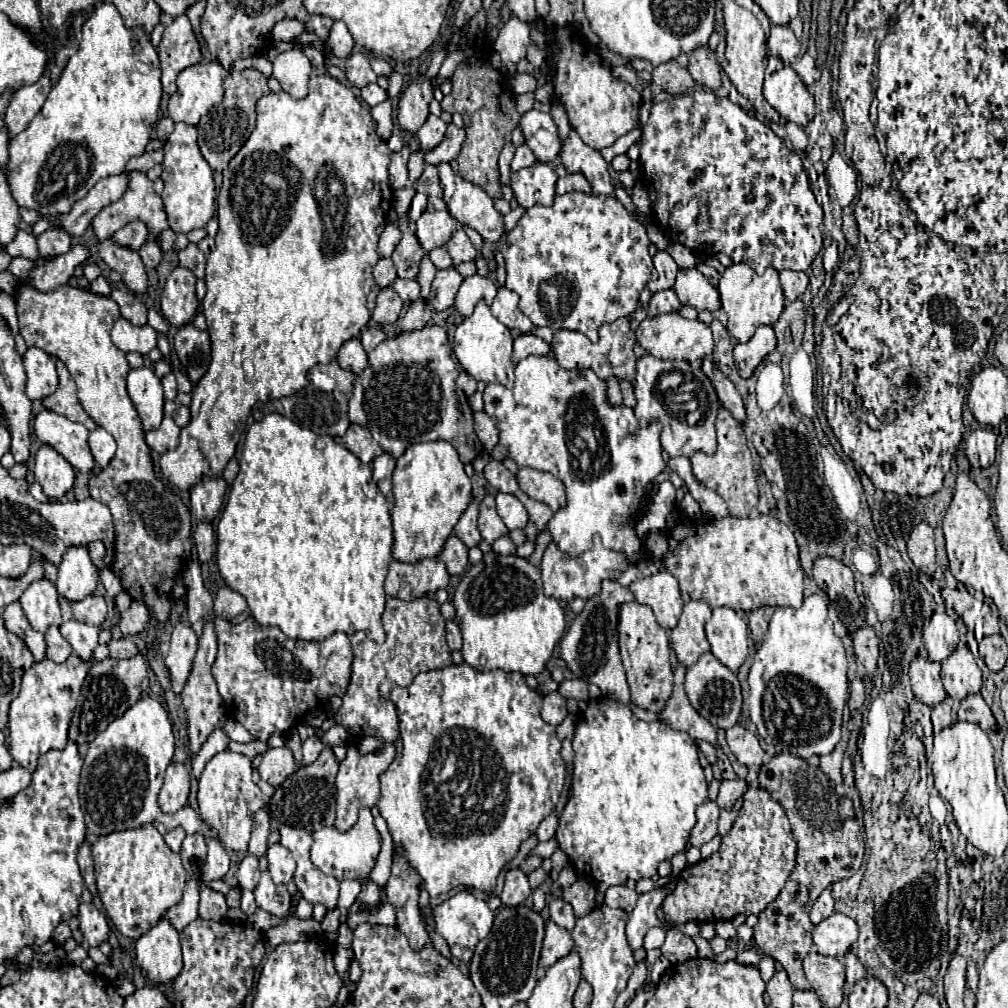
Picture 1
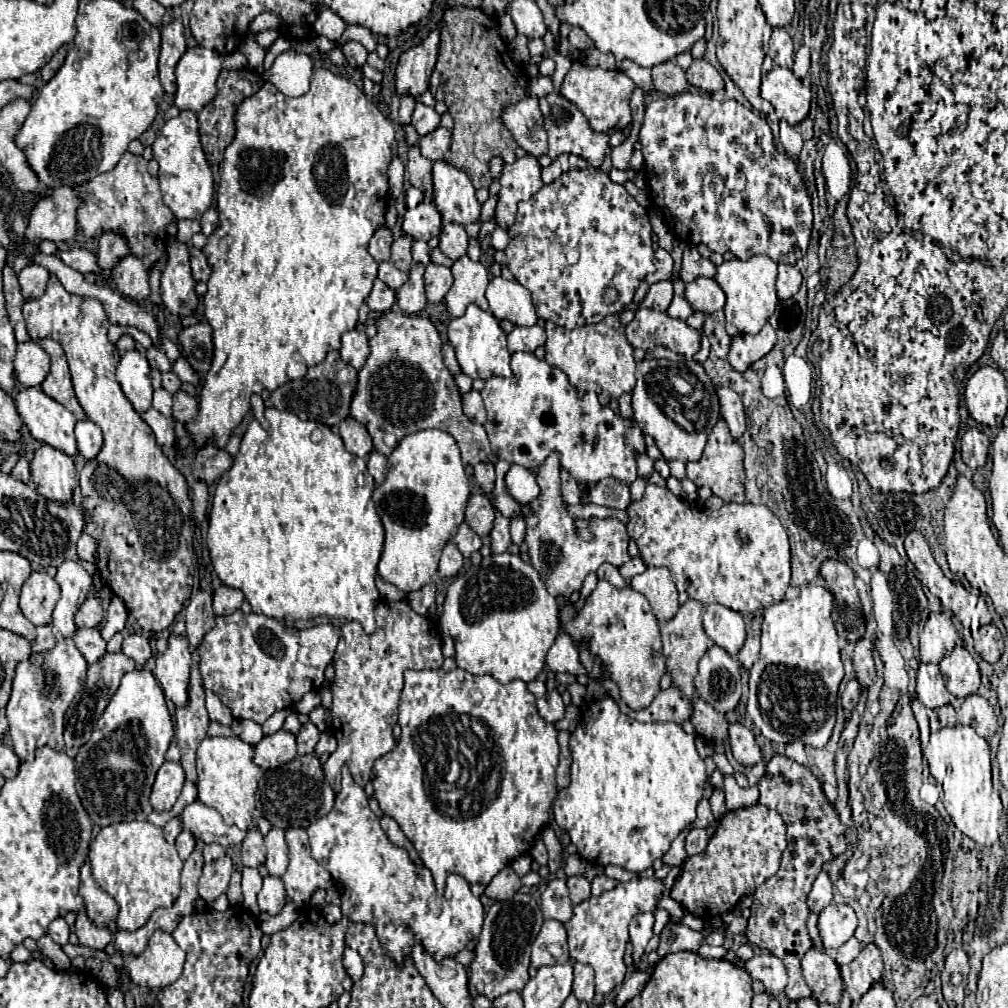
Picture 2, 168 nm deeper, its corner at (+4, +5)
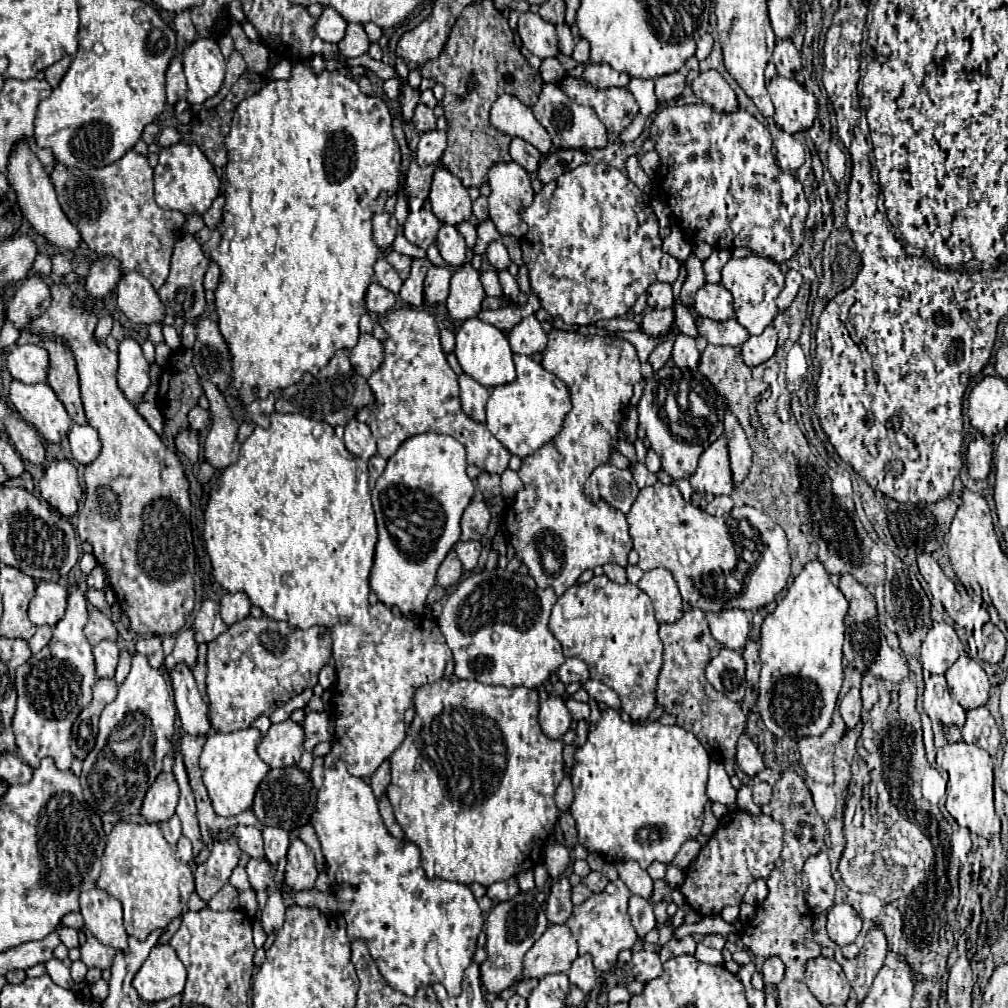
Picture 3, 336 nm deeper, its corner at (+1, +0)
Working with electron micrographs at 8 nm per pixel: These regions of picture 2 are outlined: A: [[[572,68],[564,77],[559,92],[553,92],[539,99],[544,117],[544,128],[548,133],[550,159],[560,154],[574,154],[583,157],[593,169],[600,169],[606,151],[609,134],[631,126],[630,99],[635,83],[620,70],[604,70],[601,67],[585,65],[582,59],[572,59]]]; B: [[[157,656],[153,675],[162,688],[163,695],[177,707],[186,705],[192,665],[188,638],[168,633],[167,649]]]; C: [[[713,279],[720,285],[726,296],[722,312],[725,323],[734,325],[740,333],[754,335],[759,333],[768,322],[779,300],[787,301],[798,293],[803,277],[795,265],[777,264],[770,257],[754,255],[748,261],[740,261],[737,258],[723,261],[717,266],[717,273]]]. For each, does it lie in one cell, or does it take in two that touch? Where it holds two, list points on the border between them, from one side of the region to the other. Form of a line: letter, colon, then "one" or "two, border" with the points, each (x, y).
A: two, border (557, 93), (567, 98), (583, 114), (587, 124), (595, 132), (608, 134)
B: one
C: two, border (777, 264), (776, 282), (774, 285), (779, 299)

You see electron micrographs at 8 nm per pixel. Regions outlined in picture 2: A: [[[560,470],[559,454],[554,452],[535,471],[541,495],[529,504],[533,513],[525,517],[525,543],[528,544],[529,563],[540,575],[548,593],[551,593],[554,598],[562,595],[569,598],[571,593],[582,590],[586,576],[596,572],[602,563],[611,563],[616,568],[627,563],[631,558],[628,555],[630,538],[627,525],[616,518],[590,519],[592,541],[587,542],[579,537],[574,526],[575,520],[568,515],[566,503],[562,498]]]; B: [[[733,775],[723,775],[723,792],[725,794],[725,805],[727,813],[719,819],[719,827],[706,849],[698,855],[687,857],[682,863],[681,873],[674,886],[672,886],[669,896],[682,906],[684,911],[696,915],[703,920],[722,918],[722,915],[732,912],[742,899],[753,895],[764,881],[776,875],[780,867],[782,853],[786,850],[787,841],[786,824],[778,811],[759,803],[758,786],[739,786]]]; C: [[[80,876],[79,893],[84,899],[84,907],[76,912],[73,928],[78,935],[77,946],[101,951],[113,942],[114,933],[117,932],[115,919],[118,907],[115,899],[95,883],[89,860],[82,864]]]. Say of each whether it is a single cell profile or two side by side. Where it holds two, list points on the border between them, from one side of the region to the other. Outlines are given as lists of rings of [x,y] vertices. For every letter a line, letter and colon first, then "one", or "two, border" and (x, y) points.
A: one
B: two, border (758, 802), (756, 801), (742, 808), (727, 810)
C: two, border (84, 906), (85, 912), (96, 924), (105, 926), (113, 933)

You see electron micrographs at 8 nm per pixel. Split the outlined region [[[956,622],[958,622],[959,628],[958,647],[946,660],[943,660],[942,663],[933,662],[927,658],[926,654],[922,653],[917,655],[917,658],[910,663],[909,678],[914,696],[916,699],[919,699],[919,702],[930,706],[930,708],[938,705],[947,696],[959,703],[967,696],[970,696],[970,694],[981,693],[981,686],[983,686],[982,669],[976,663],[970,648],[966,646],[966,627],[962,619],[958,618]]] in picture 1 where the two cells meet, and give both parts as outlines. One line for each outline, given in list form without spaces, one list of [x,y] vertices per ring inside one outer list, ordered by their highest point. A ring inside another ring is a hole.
[[[961,618],[956,620],[959,628],[958,647],[941,663],[941,680],[947,696],[960,702],[970,694],[981,693],[983,673],[970,648],[966,646],[966,627]]]
[[[922,653],[910,663],[909,678],[911,689],[919,702],[930,706],[938,705],[947,697],[941,680],[941,663],[933,662]]]

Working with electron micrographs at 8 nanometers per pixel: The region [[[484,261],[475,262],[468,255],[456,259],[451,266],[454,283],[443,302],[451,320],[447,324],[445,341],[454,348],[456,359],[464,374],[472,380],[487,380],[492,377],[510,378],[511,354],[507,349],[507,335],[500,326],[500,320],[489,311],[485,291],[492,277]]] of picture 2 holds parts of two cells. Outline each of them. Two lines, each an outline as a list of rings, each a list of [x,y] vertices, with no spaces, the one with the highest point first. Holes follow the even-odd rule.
[[[467,254],[454,261],[451,266],[454,283],[443,299],[451,318],[462,317],[470,304],[489,310],[485,291],[492,277],[487,266],[484,261],[472,261]]]
[[[476,304],[468,305],[462,317],[451,318],[447,324],[445,341],[452,345],[460,368],[472,380],[511,377],[511,354],[507,349],[507,335],[500,326],[500,320],[491,311],[480,309]]]

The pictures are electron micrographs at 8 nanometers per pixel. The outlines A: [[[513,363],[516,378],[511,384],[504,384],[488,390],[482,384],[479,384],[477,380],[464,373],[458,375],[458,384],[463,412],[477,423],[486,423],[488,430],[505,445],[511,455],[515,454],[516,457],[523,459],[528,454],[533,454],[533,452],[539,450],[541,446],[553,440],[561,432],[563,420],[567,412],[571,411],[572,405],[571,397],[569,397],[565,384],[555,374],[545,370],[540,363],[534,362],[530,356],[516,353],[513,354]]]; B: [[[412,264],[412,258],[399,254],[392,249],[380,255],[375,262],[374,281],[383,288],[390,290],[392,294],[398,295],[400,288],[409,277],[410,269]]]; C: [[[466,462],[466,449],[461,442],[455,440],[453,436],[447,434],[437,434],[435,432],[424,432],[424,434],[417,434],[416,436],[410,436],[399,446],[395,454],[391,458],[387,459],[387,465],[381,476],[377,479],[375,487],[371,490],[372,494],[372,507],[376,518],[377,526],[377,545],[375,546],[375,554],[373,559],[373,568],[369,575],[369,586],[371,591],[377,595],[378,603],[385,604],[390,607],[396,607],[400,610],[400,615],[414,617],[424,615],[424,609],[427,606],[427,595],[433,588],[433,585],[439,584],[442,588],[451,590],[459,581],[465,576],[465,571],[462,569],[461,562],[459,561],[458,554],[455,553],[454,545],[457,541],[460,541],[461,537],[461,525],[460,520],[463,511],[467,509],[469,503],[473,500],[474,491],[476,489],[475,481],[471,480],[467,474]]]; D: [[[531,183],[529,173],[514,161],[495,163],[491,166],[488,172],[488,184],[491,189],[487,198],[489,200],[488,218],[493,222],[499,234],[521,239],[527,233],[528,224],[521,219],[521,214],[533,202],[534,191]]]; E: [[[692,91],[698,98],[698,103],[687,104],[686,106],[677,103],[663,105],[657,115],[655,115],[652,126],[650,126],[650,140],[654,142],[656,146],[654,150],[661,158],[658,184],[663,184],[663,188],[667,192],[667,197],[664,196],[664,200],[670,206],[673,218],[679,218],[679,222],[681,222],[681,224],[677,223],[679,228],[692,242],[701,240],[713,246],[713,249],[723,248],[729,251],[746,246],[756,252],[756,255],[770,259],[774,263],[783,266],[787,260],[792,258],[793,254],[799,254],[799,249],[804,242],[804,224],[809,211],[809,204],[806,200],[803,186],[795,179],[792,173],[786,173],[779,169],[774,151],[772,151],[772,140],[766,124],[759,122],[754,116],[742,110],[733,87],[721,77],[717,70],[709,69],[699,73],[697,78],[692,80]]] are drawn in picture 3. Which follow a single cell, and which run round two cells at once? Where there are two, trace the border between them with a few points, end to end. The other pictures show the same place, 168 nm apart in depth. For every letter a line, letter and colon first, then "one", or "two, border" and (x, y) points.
A: two, border (490, 390), (485, 404), (486, 422)
B: two, border (384, 254), (383, 256), (386, 261), (403, 280)
C: two, border (453, 549), (446, 554), (436, 569), (436, 582)
D: one
E: two, border (699, 102), (708, 105), (716, 111), (725, 113), (732, 112), (739, 106)

